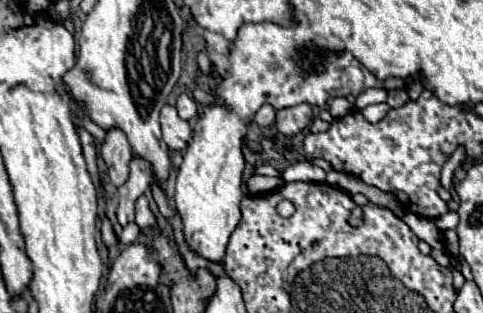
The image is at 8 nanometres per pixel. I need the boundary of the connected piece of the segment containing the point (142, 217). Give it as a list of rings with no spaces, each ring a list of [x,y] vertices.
[[[143,194],[139,196],[139,200],[135,202],[135,222],[141,230],[147,230],[147,228],[157,228],[157,218],[155,214],[151,212],[149,208],[149,198]]]

